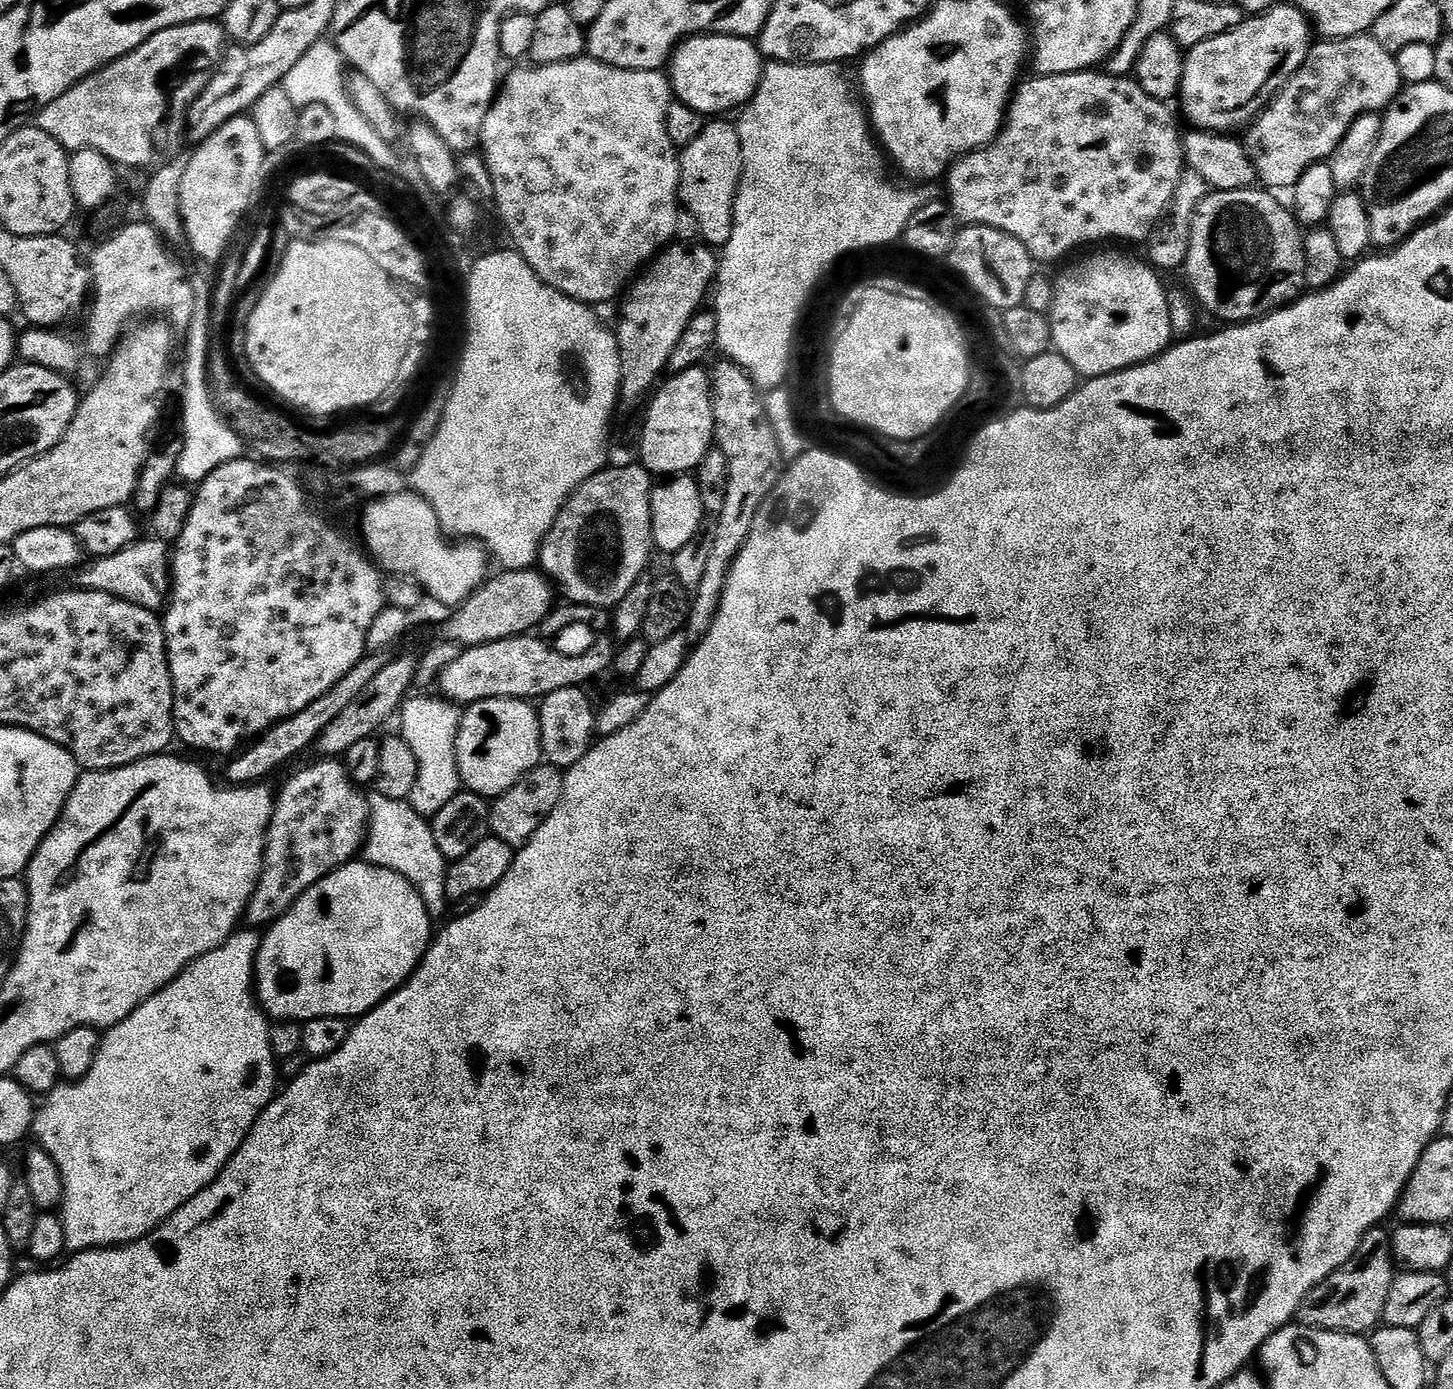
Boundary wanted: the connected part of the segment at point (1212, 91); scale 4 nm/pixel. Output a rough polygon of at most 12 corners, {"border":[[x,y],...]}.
{"border":[[1282,2],[1187,49],[1189,125],[1247,129],[1306,62],[1314,29]]}

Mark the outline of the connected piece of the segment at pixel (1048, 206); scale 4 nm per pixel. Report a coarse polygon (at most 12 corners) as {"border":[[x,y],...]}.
{"border":[[1017,83],[948,169],[961,225],[1048,264],[1143,245],[1186,171],[1169,105]]}

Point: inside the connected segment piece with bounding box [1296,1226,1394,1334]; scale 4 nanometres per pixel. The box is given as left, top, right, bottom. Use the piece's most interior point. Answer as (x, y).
(1352, 1300)

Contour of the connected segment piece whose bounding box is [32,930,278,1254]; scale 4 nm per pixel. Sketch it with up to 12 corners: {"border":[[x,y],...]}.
{"border":[[237,930],[32,1132],[69,1253],[150,1234],[277,1095]]}

